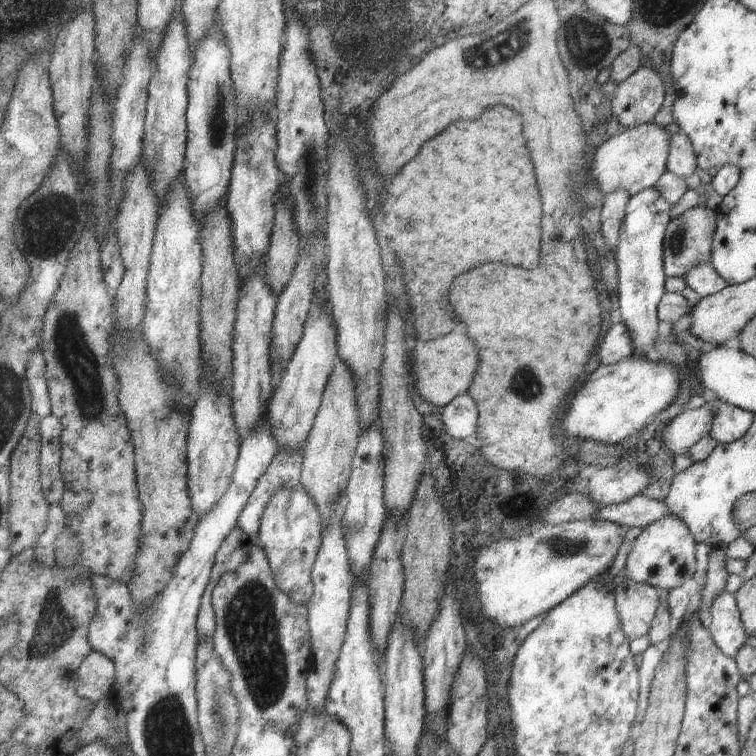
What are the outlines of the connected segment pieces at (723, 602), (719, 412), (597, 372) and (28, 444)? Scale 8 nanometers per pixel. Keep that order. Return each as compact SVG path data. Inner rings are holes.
M723 590L713 597L705 624L715 646L729 658L747 642L732 593Z
M714 400L710 404L712 419L708 435L718 443L727 444L741 438L747 432L753 413L723 401Z
M629 356L612 365L601 365L587 376L581 388L573 394L573 404L565 410L562 428L576 440L587 439L596 443L617 444L625 437L635 436L657 413L666 408L677 394L675 370L667 363L654 364L645 358Z
M32 416L29 419L29 428L25 436L21 437L19 448L12 454L10 469L10 528L12 531L11 553L18 555L27 549L33 548L41 535L48 529L48 514L50 504L47 502L44 488L41 482L41 432L39 432L39 420Z

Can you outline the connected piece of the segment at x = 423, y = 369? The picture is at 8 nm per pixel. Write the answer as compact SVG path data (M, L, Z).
M451 331L444 337L432 341L417 340L417 346L411 352L411 370L416 379L416 388L420 398L439 408L448 405L455 397L467 394L477 372L477 346L465 334Z

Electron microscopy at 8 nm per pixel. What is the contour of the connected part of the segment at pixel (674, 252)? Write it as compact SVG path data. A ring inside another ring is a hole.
M703 205L669 219L662 238L662 267L666 277L681 277L688 268L699 263L711 264L710 242L715 225L716 211Z

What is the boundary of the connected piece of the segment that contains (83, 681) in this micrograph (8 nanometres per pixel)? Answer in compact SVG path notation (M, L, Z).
M92 651L77 671L76 691L96 703L112 693L116 678L116 664L103 653Z

